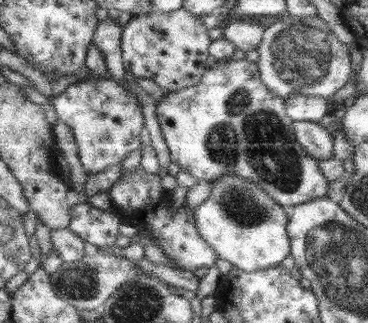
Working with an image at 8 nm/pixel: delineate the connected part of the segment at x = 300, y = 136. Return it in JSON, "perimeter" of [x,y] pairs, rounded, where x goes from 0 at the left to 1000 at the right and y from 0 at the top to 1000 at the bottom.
{"perimeter":[[[826,372],[804,375],[796,390],[802,390],[802,427],[837,461],[837,474],[848,486],[872,498],[913,486],[908,471],[910,418],[894,378],[859,381]]]}

